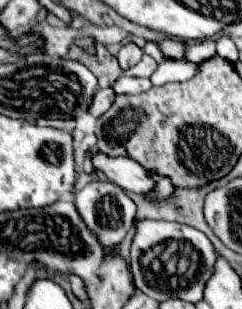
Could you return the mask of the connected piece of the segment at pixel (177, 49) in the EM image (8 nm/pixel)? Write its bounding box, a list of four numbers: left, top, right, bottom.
[159,39,185,59]

